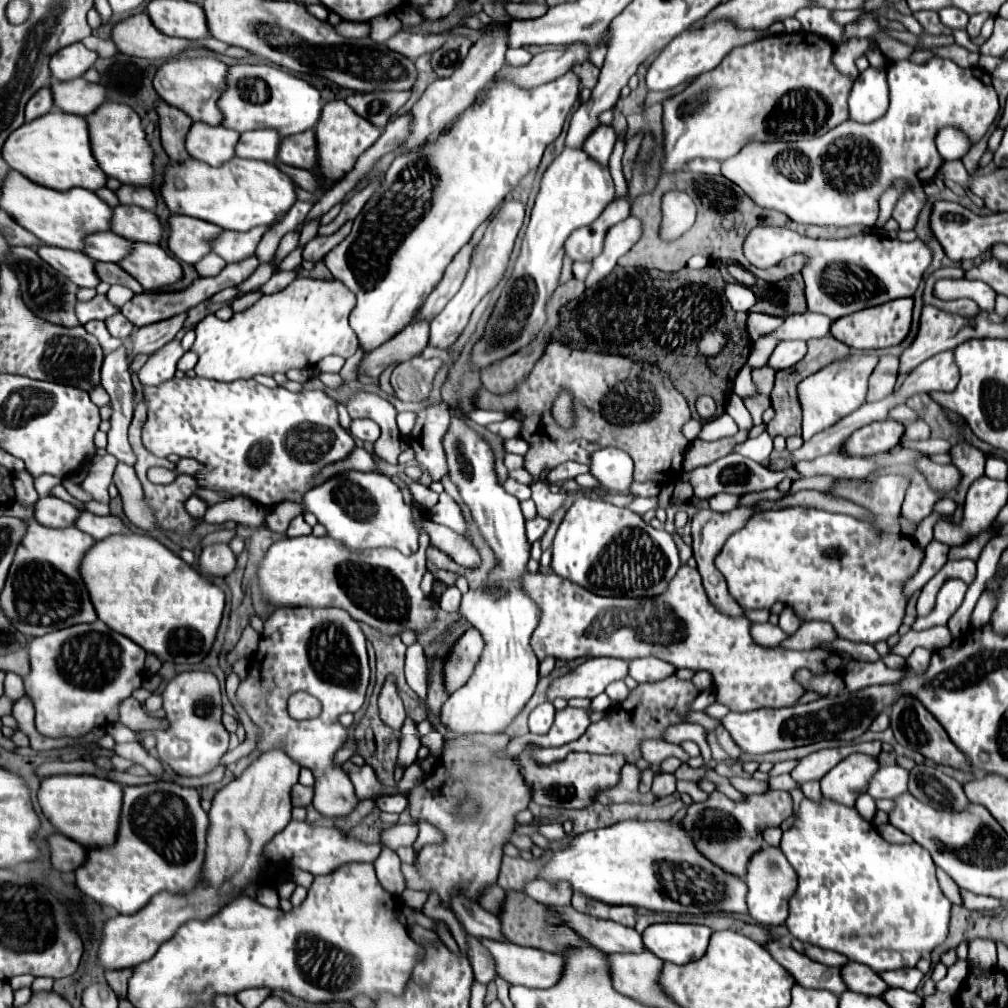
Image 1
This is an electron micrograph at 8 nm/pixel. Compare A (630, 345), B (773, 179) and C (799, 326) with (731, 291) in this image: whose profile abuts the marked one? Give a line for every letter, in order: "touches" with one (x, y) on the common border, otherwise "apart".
A: touches (730, 303)
B: apart
C: apart

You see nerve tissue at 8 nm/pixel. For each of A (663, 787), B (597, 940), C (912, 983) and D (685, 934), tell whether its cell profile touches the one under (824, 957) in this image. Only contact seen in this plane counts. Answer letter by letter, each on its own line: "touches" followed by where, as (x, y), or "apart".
A: apart
B: apart
C: apart
D: apart

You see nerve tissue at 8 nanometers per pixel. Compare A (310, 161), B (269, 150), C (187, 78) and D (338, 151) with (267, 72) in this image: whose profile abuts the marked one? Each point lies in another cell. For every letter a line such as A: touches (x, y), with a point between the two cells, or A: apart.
A: touches (297, 133)
B: touches (263, 128)
C: touches (220, 95)
D: touches (320, 116)

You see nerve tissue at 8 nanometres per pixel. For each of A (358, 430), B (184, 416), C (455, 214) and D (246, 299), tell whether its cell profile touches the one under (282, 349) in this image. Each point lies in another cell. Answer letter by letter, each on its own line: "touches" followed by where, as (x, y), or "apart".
A: apart
B: touches (223, 381)
C: touches (352, 309)
D: touches (249, 306)

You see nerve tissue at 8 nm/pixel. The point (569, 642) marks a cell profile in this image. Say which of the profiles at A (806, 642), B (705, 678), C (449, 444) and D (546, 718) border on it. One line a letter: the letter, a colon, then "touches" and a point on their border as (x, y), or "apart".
A: touches (797, 649)
B: touches (710, 675)
C: touches (540, 615)
D: apart

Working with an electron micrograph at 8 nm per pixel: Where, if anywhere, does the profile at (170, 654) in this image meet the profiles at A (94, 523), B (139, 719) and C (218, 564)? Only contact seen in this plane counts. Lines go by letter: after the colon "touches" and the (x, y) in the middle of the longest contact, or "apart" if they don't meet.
A: touches (113, 535)
B: apart
C: touches (203, 574)

